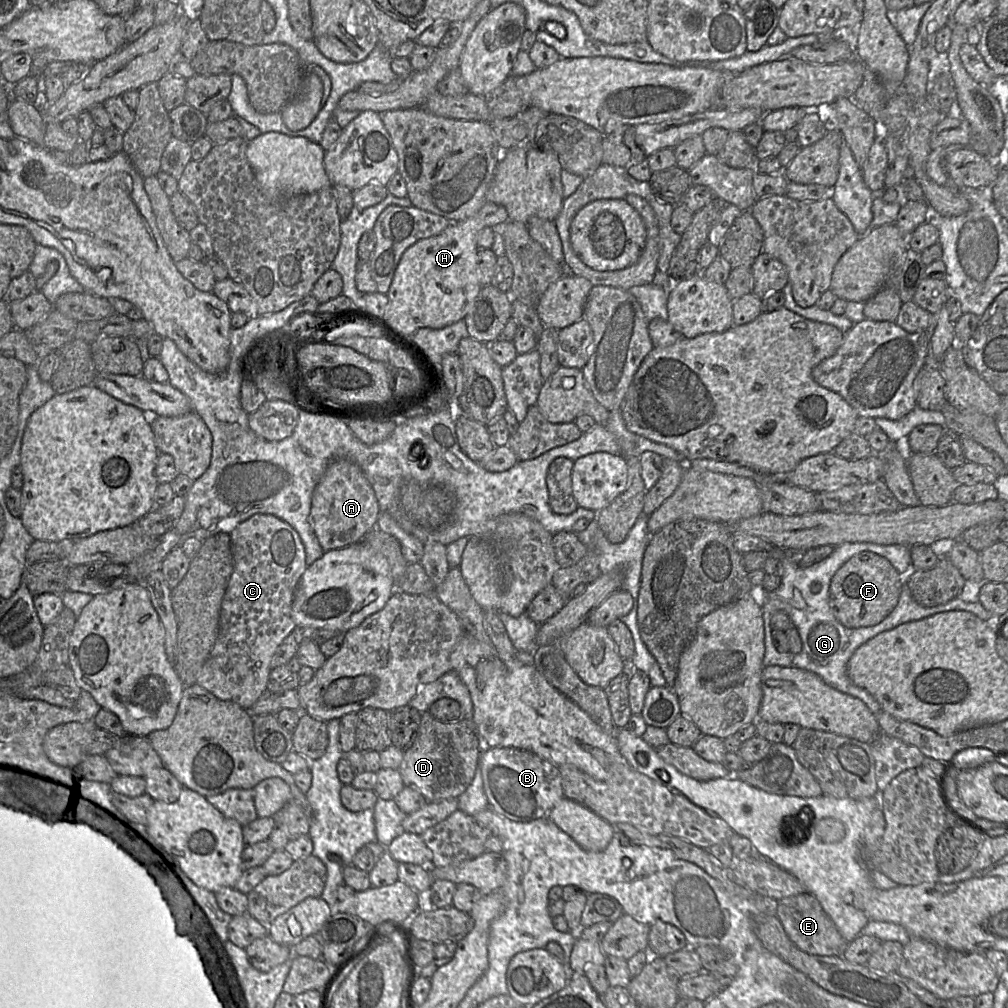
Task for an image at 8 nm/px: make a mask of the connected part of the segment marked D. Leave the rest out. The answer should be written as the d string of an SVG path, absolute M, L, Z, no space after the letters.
M429 711L421 713L419 735L412 747L404 752L398 768L404 785L419 791L428 802L457 799L475 776L483 742L468 721L442 722Z

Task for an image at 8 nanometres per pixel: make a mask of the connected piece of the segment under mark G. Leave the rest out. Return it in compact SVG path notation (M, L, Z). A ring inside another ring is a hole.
M845 543L834 548L833 553L825 560L808 568L800 568L796 557L801 553L785 553L779 560L777 575L781 578L781 586L773 593L765 593L762 588L755 589L762 599L762 616L764 620L765 654L763 658L764 667L782 666L796 667L808 670L820 676L822 680L832 688L849 694L862 700L868 708L876 715L882 711L880 704L865 689L855 685L847 675L847 664L854 652L870 639L878 634L892 630L902 624L922 620L938 613L948 611L966 611L974 614L983 621L993 616L980 602L966 603L958 598L935 607L923 607L915 602L909 588L904 584L897 606L881 623L858 629L844 627L833 615L828 604L828 592L831 580L835 573L852 557L862 553L871 552L872 543ZM779 611L785 612L792 622L792 626L799 632L802 641L802 651L799 654L780 653L776 650L772 641L771 617Z

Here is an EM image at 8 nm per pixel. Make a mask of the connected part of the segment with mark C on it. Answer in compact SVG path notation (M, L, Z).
M255 514L238 524L232 530L232 532L229 533L229 535L231 539L231 551L233 555L233 571L231 573L220 608L220 627L218 636L208 659L201 669L196 683L214 694L217 698L224 701L235 702L242 708L249 710L258 700L258 698L267 690L268 679L271 672L271 659L277 647L296 626L294 620L292 619L291 611L298 582L307 568L306 552L298 532L290 524L272 514Z

